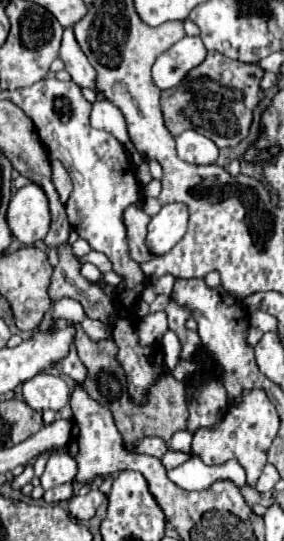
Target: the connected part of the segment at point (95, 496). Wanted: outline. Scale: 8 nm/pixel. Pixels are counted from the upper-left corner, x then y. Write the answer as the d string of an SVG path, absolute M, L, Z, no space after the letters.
M91 489L85 497L75 495L75 497L69 501L69 513L71 513L75 519L79 519L79 521L87 521L87 519L91 519L91 517L95 515L97 507L99 507L101 503L105 503L105 501L107 501L107 497L105 497L99 489Z

